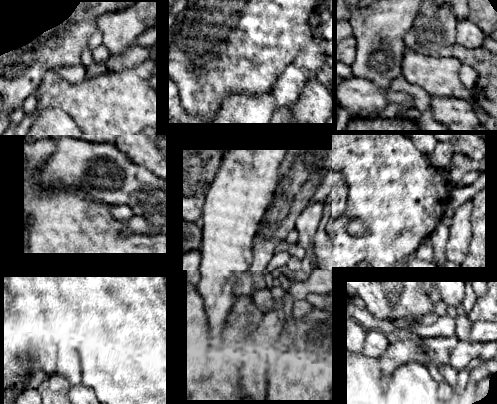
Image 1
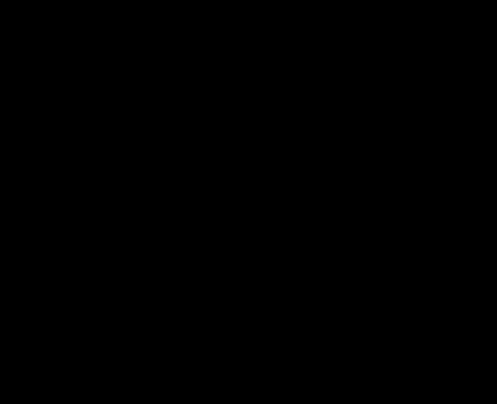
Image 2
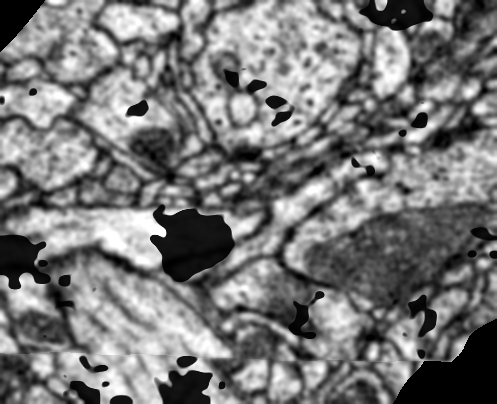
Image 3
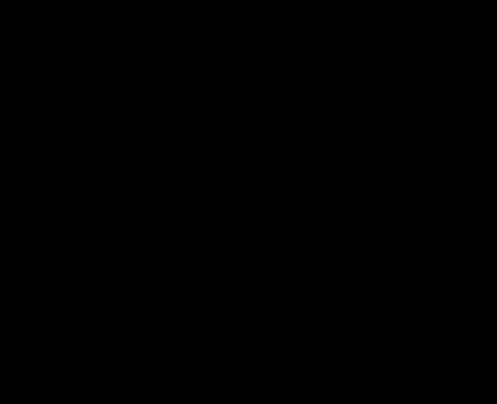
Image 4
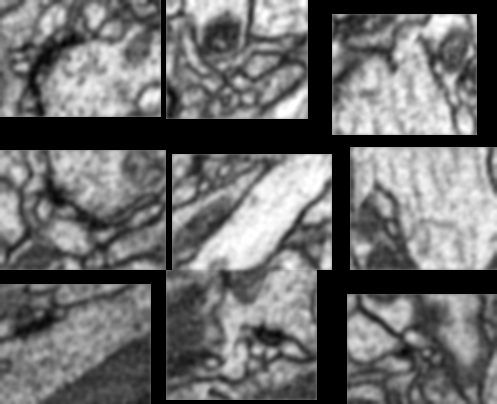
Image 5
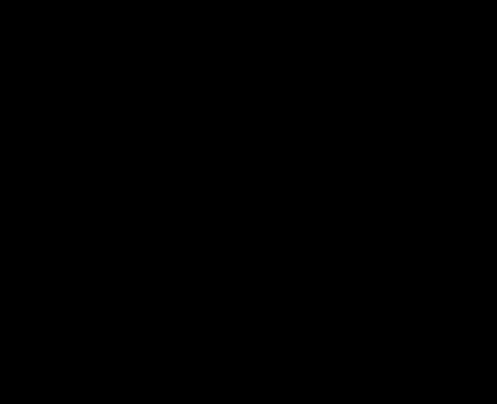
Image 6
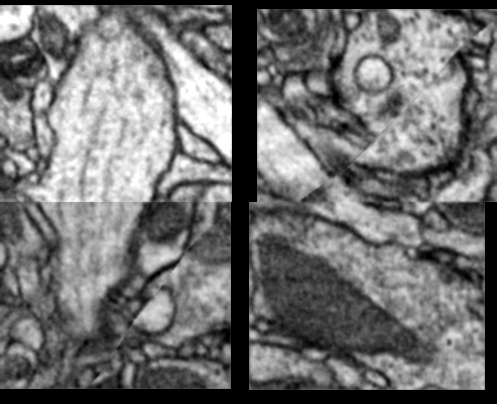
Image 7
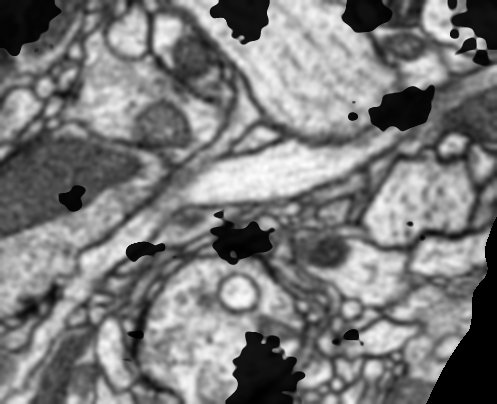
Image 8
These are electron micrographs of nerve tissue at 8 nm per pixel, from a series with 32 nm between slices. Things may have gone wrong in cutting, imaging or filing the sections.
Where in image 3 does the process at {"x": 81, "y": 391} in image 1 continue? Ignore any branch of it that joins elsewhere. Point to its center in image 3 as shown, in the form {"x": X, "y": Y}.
{"x": 41, "y": 363}

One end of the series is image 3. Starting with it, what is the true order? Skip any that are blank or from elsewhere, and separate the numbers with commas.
3, 8, 7, 5, 1

